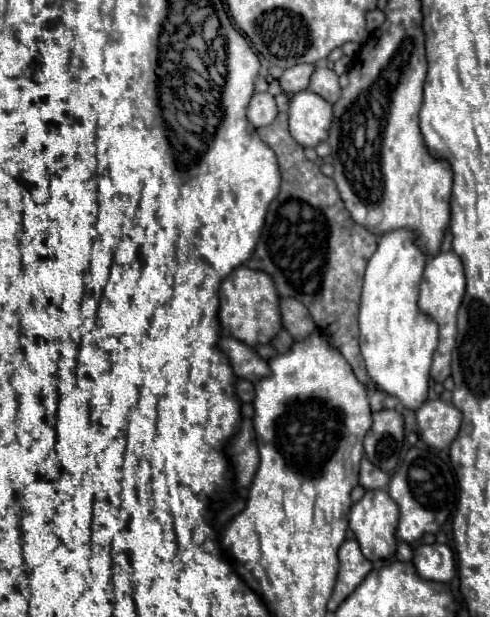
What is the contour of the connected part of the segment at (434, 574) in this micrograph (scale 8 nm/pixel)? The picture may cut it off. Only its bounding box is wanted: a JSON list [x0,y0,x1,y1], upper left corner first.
[413,545,455,583]

